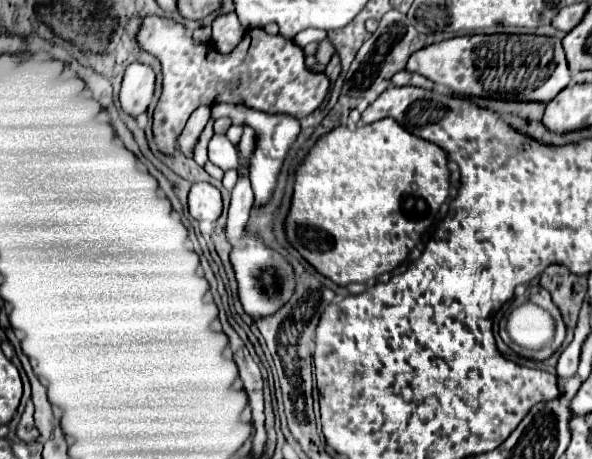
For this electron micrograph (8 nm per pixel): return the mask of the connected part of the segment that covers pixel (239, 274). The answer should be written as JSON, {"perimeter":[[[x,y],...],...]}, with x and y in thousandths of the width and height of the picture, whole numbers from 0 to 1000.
{"perimeter":[[[416,510],[392,532],[389,575],[402,614],[402,649],[409,658],[409,671],[429,702],[470,680],[470,671],[476,671],[476,662],[483,662],[483,654],[490,654],[497,641],[500,606],[493,575],[476,553],[453,540],[432,510]]]}

